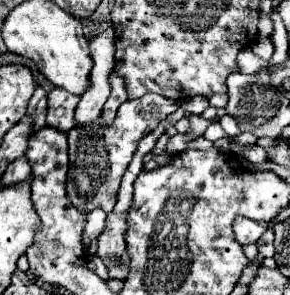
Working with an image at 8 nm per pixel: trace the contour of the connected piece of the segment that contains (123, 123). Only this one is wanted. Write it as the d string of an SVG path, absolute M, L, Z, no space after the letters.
M146 94L138 100L126 100L116 114L116 120L110 128L102 128L98 122L82 128L72 128L68 132L68 180L66 180L66 196L74 204L74 208L84 214L102 208L110 212L114 208L118 186L122 182L122 174L130 164L140 138L150 134L168 114L178 108L178 102L166 100L158 94Z

